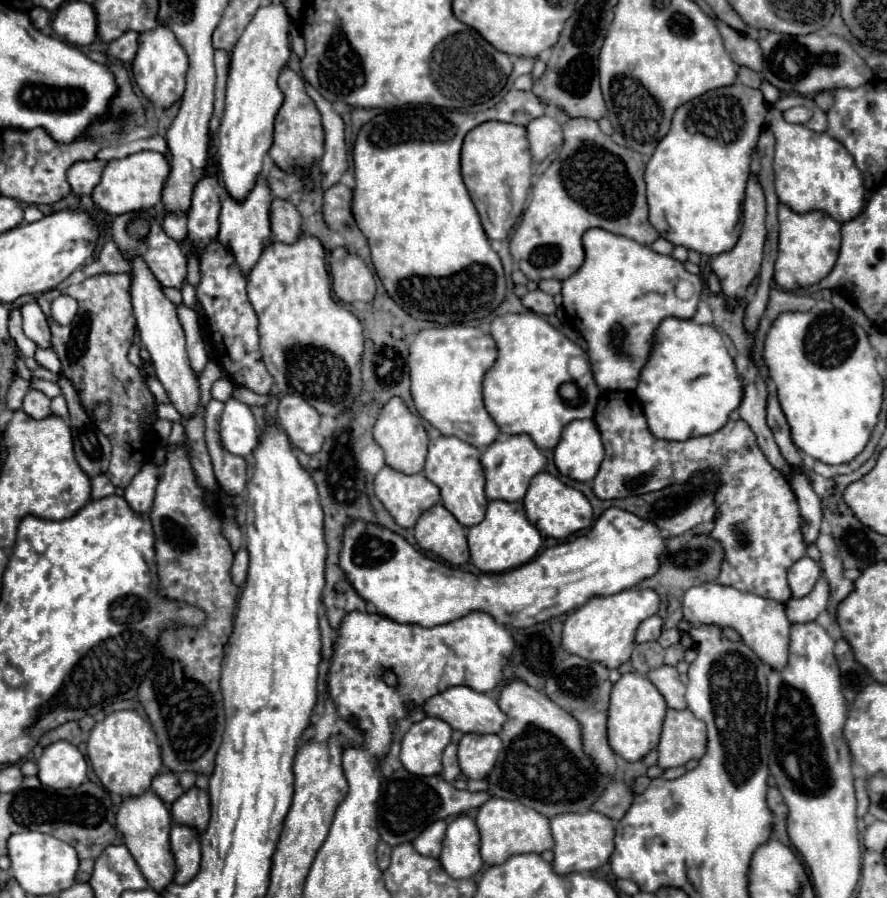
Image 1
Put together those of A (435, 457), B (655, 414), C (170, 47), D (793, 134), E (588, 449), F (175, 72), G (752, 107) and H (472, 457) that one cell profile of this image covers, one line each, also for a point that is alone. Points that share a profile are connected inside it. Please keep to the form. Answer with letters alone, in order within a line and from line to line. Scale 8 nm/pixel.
A H
B
C F
D
E
G

